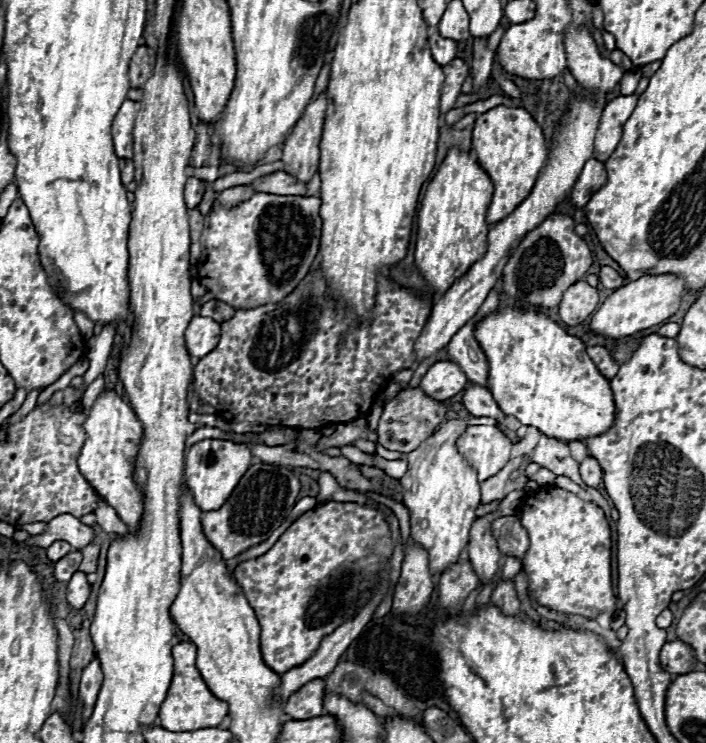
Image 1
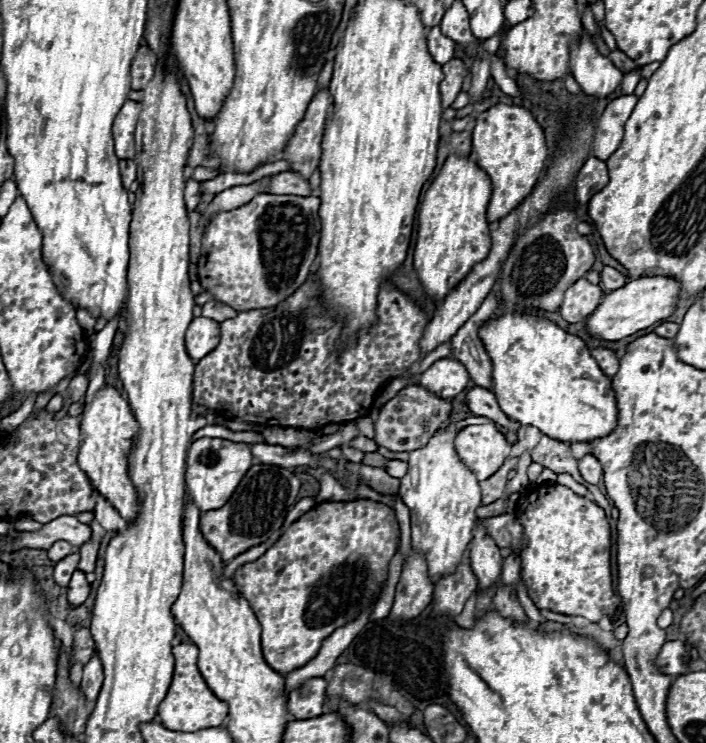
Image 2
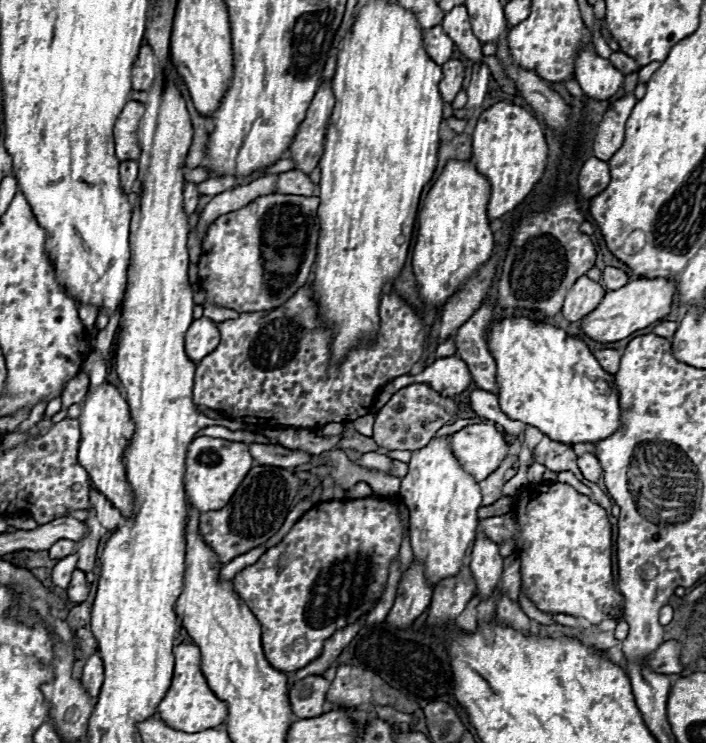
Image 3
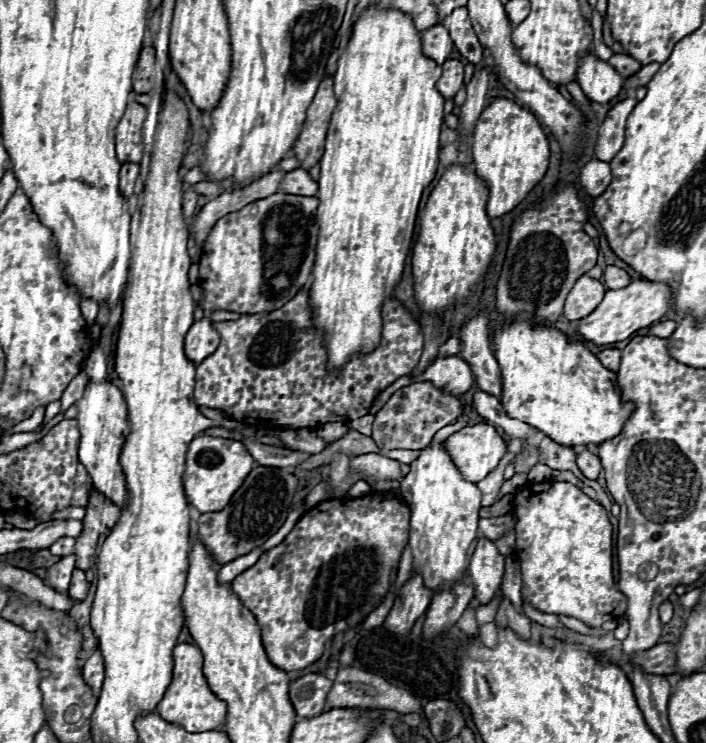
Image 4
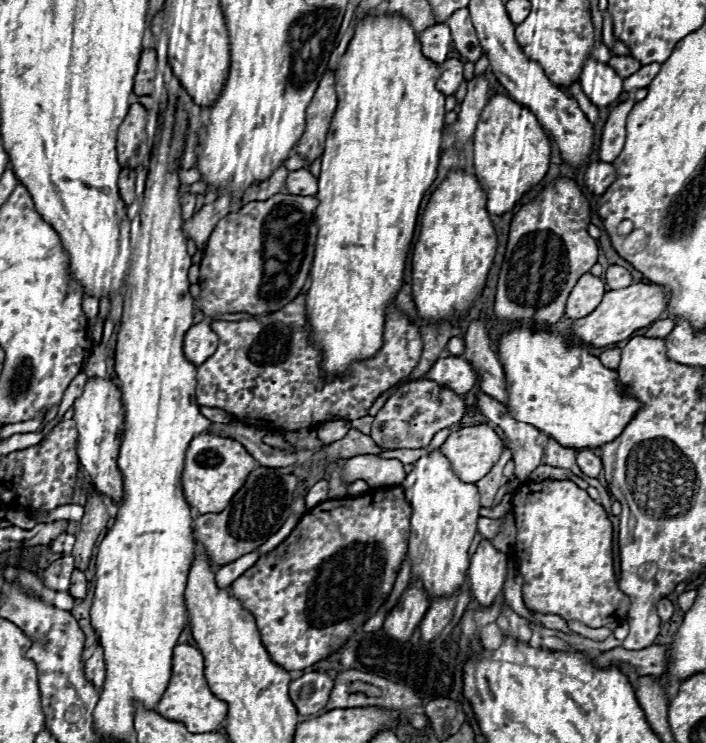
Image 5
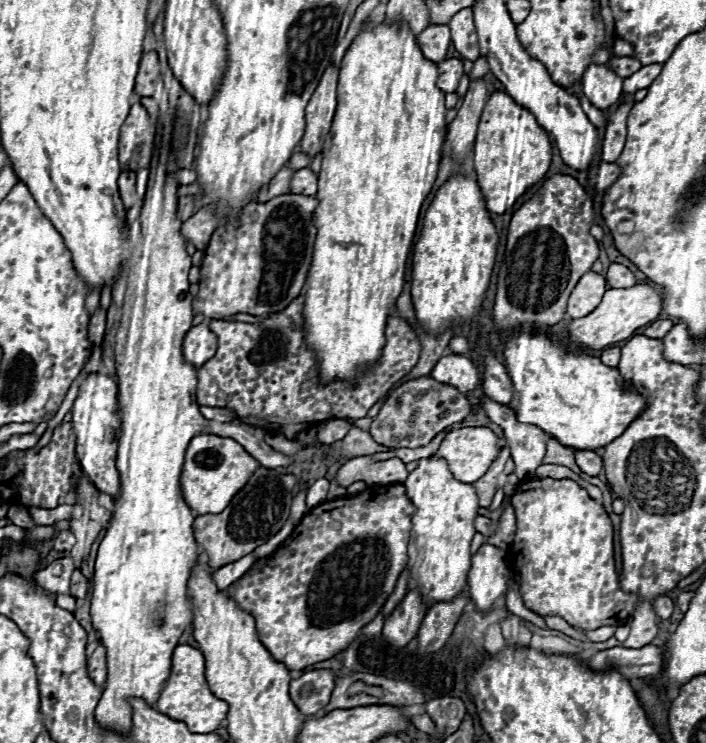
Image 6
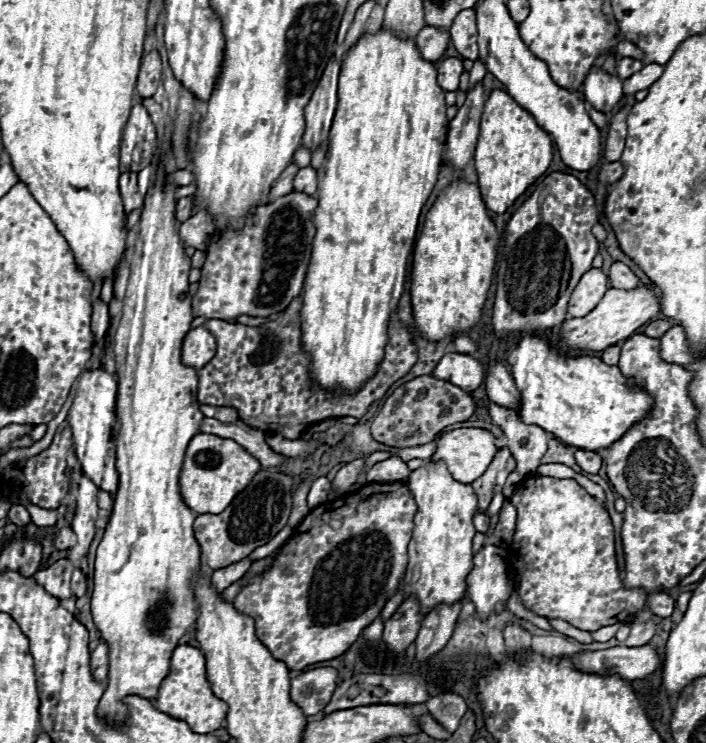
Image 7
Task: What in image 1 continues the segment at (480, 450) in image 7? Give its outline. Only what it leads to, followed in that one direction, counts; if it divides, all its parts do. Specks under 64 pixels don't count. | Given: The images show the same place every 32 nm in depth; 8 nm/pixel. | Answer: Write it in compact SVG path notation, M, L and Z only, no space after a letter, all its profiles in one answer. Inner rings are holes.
M468 426L458 438L458 452L478 472L478 480L488 480L510 460L512 442L496 426Z

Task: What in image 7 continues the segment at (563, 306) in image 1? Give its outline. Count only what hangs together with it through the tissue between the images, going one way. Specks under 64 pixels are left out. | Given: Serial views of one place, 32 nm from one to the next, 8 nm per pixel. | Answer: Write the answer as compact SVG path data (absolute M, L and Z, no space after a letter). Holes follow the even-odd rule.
M590 268L574 288L568 304L568 316L578 318L596 308L604 292L608 290L608 276L602 268Z

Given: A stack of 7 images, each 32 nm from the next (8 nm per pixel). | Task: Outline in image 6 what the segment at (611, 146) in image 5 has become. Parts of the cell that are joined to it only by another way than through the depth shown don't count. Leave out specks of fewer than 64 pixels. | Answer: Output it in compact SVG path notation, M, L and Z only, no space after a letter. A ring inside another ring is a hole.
M622 104L608 120L606 134L604 134L604 144L602 144L602 160L604 162L616 162L616 158L624 150L626 142L626 116L630 112L632 104Z

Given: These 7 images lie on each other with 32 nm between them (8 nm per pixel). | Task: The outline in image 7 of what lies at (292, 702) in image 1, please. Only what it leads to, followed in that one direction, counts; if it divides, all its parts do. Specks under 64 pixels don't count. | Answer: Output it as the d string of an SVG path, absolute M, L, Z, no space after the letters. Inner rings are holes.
M314 668L292 678L292 702L302 708L306 716L314 716L330 702L332 690L336 690L340 674L336 668Z

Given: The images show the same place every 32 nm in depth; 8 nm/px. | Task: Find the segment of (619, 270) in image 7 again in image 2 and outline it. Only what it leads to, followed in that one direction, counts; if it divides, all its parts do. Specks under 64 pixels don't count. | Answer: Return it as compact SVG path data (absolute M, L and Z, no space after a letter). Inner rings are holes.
M604 266L600 276L602 276L602 286L606 290L618 290L628 282L628 276L624 276L622 272L618 272L616 268L610 268L610 266Z

